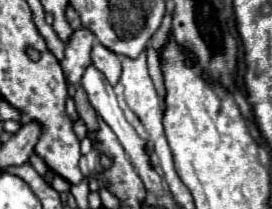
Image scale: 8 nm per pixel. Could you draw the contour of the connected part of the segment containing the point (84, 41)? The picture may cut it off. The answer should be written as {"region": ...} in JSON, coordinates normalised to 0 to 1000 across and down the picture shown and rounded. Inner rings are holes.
{"region":[[[316,134],[272,153],[272,182],[250,201],[243,220],[243,268],[221,297],[235,354],[243,354],[243,402],[250,411],[279,411],[316,335],[316,316],[331,306],[331,239],[338,239],[338,201],[346,201],[346,163]]]}

